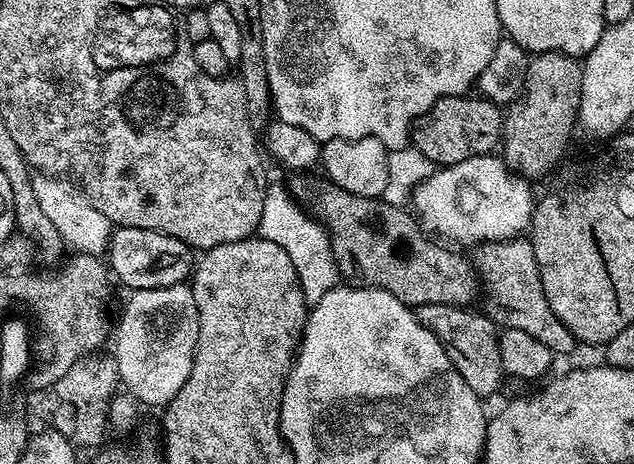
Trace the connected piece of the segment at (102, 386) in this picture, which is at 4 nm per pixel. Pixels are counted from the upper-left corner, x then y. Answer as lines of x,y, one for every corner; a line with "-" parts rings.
98,351
78,358
61,380
46,392
48,424
52,430
61,433
80,448
98,448
106,431
109,431
111,400
117,393
120,381
114,354

